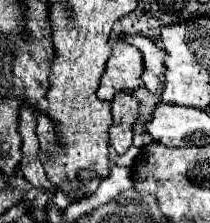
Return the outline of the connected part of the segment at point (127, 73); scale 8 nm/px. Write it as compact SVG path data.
M110 39L110 47L112 55L98 89L98 97L104 101L112 101L118 91L134 91L142 83L144 73L142 53L134 45L122 39Z

